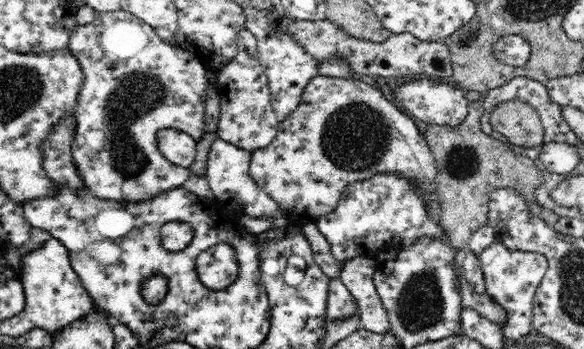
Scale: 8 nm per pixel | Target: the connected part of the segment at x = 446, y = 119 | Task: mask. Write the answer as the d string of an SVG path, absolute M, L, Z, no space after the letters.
M412 79L393 89L394 96L402 107L419 122L420 125L441 125L455 129L460 127L469 113L469 101L460 88L455 88L446 82L436 82L430 79Z

